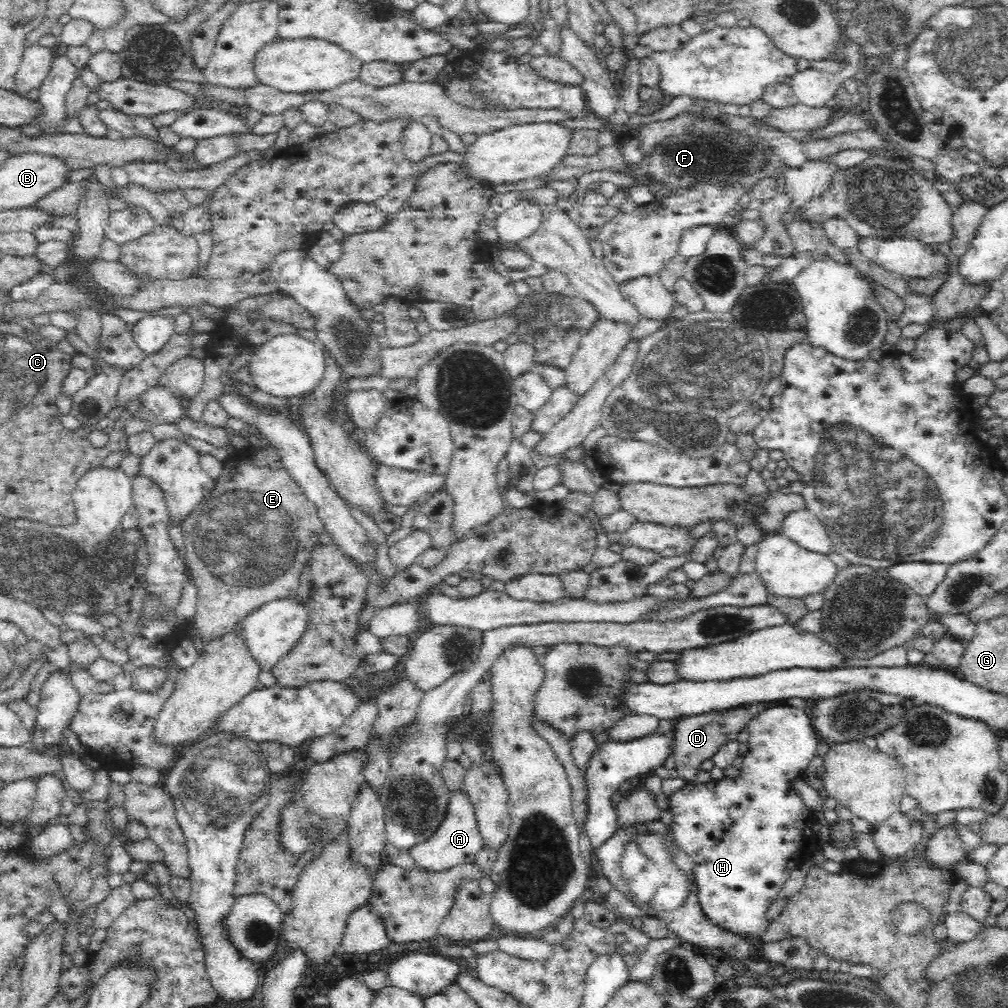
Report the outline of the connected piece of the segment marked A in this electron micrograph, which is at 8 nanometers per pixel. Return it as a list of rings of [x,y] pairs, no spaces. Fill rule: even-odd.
[[[454,788],[454,790],[449,790],[447,810],[437,832],[434,832],[428,840],[413,847],[409,853],[418,867],[444,871],[448,868],[453,868],[455,865],[467,862],[466,860],[474,862],[476,855],[483,846],[485,846],[485,843],[478,827],[476,809],[474,809],[465,788]]]

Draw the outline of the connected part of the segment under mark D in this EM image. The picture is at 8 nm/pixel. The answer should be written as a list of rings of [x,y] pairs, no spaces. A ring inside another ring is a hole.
[[[758,703],[742,705],[738,708],[722,712],[709,712],[708,714],[683,717],[674,726],[675,741],[672,758],[674,758],[679,777],[687,783],[694,783],[698,776],[699,766],[716,754],[720,745],[737,739],[738,733],[744,729],[750,716],[754,716],[758,710],[770,706],[770,703]]]

